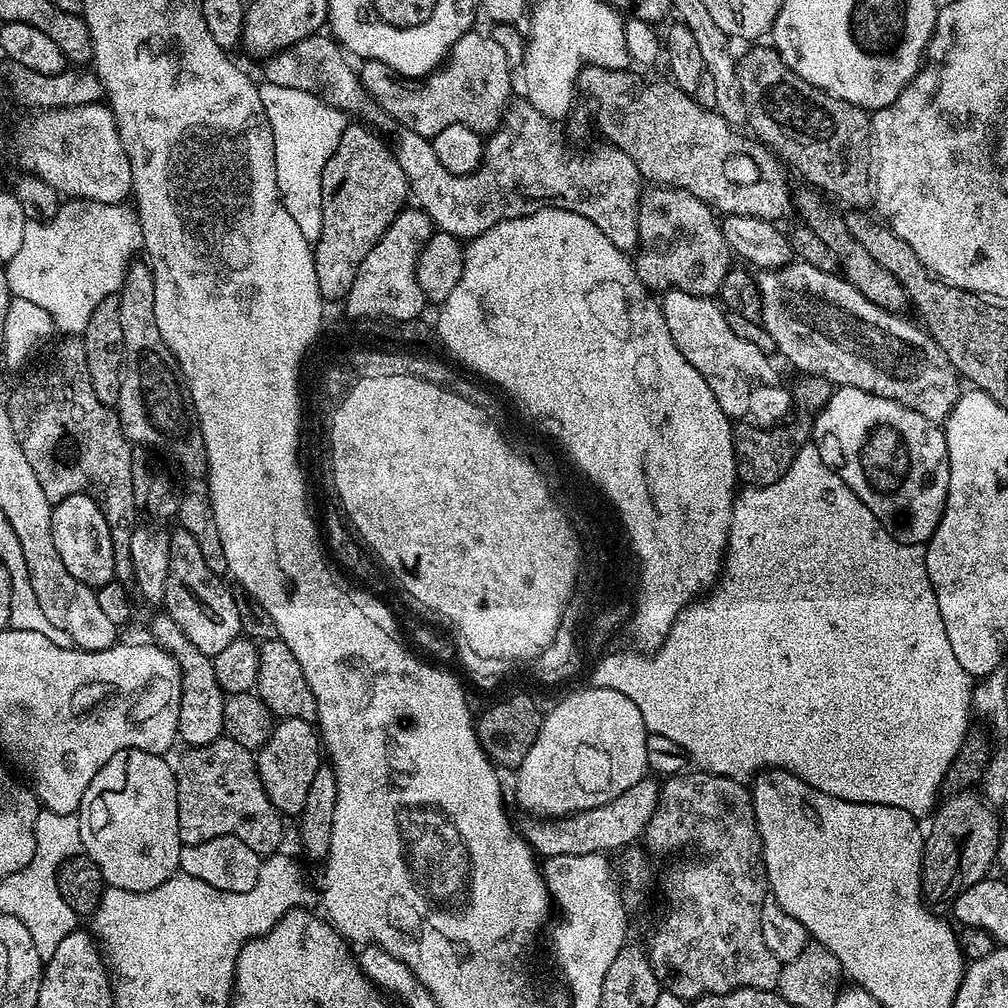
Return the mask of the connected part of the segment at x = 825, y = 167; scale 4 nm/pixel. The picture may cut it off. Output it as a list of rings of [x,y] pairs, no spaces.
[[[765,46],[765,48],[756,48],[753,52],[748,52],[744,56],[744,65],[738,68],[738,83],[741,90],[741,98],[745,104],[745,108],[748,111],[747,127],[752,127],[751,135],[755,137],[759,143],[767,146],[769,149],[775,150],[778,153],[779,159],[783,161],[789,169],[793,168],[800,176],[805,176],[807,183],[811,187],[819,190],[821,193],[827,194],[829,197],[837,196],[842,203],[848,204],[849,209],[860,210],[865,206],[864,203],[869,203],[870,200],[870,116],[865,109],[854,106],[850,102],[845,100],[839,100],[837,96],[831,96],[829,92],[822,91],[821,88],[816,88],[810,82],[806,82],[802,78],[798,78],[796,74],[791,72],[782,62],[780,55],[777,54],[775,48],[771,46]]]

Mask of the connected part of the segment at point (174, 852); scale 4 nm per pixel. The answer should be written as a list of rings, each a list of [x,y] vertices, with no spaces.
[[[127,748],[98,774],[94,782],[86,786],[86,794],[80,803],[80,846],[101,871],[103,883],[110,888],[145,892],[154,886],[162,886],[170,877],[177,875],[180,867],[180,831],[178,830],[178,790],[173,765],[167,764],[163,755]]]

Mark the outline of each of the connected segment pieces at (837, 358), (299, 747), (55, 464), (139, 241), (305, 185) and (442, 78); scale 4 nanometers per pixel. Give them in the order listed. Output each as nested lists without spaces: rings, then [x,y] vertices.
[[[793,262],[785,268],[764,270],[755,277],[755,282],[760,291],[759,321],[770,338],[774,338],[776,352],[784,355],[797,368],[797,373],[821,376],[834,386],[861,388],[875,396],[893,400],[922,414],[922,418],[932,424],[940,424],[951,416],[956,400],[962,394],[961,381],[956,369],[923,327],[903,320],[903,315],[874,306],[874,302],[862,298],[862,294],[858,294],[858,290],[836,272],[823,272],[809,264]]]
[[[284,718],[273,727],[268,741],[255,753],[256,769],[270,802],[285,817],[299,817],[314,774],[322,767],[322,741],[317,729],[302,718]]]
[[[60,338],[56,349],[48,356],[45,364],[40,364],[29,376],[20,380],[20,385],[6,396],[10,426],[14,426],[14,438],[26,454],[26,462],[34,469],[34,475],[42,485],[42,494],[50,501],[70,498],[70,494],[86,494],[98,502],[106,522],[110,526],[110,542],[114,542],[114,566],[116,579],[121,582],[132,580],[132,559],[130,541],[138,526],[138,509],[134,498],[132,481],[133,445],[124,436],[120,418],[115,407],[108,407],[98,400],[87,373],[86,354],[80,338]]]
[[[68,198],[54,218],[28,220],[18,254],[4,271],[13,297],[34,302],[52,316],[64,334],[81,334],[94,308],[108,295],[119,293],[132,256],[143,249],[144,235],[135,207]]]
[[[267,82],[261,83],[259,89],[266,110],[264,119],[270,122],[274,134],[274,170],[280,199],[286,206],[286,214],[294,218],[302,240],[314,242],[322,234],[322,170],[326,162],[330,162],[334,150],[338,150],[338,142],[350,123],[349,117],[314,94],[306,94],[306,90],[290,90],[290,86],[274,86]]]
[[[479,30],[458,38],[448,51],[448,59],[423,78],[401,78],[377,60],[363,61],[358,75],[368,95],[391,120],[425,138],[438,135],[446,126],[470,126],[475,132],[491,134],[513,99],[514,76],[508,71],[506,54],[496,39],[483,36]]]

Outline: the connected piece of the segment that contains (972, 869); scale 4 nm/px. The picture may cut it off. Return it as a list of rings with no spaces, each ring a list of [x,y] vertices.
[[[971,791],[949,795],[931,817],[932,829],[924,836],[924,862],[920,865],[920,891],[925,901],[955,900],[958,893],[985,879],[998,860],[1002,821]]]

